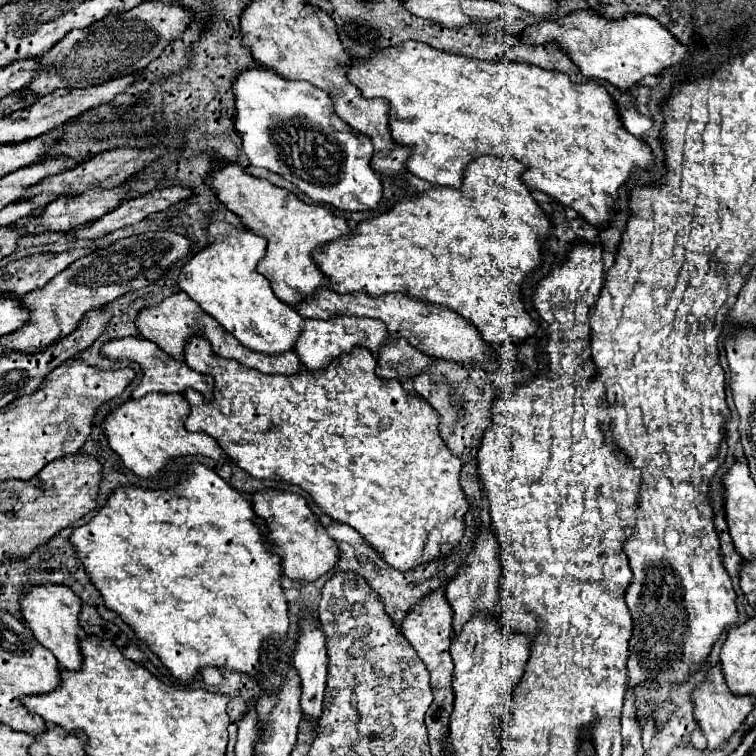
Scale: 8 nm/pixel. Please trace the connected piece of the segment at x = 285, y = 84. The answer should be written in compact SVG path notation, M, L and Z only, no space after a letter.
M256 66L238 72L232 84L236 116L234 128L242 138L244 152L252 166L266 168L284 176L304 194L308 194L318 204L332 204L340 210L376 210L382 200L382 182L370 168L370 158L374 154L368 136L352 130L344 120L340 120L332 108L332 98L312 86L310 82L292 82L276 74L268 66Z

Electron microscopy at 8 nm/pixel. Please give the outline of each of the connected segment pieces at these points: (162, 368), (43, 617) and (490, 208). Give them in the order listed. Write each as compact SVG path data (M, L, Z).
M114 338L112 342L104 342L102 344L102 356L110 358L110 360L128 360L128 362L136 362L142 368L142 380L136 386L136 390L132 392L132 398L142 398L150 392L184 392L186 388L194 388L200 394L204 394L206 398L212 398L212 388L214 382L210 376L204 376L192 368L186 366L186 362L176 360L172 356L168 356L164 350L160 350L156 344L152 344L150 340L144 338Z
M56 584L24 586L20 610L22 610L22 620L30 626L36 640L56 656L56 660L60 662L60 668L80 670L80 664L82 664L82 652L78 646L80 642L80 626L78 626L80 598L68 586L56 586Z
M480 156L468 164L460 188L432 186L412 198L404 198L384 214L362 220L350 234L322 244L312 252L312 258L320 272L326 274L328 288L338 294L360 290L370 296L406 292L454 310L478 328L488 344L526 340L538 330L538 324L526 312L518 290L526 274L540 264L542 244L550 236L552 224L520 182L522 172L524 166L518 160Z

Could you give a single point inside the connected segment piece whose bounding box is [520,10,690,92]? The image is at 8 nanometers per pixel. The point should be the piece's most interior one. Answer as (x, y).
(623, 52)

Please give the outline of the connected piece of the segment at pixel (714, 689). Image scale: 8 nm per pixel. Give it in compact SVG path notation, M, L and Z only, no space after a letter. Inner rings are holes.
M714 666L706 674L706 680L698 688L694 688L692 702L694 702L694 720L702 728L704 736L708 740L708 748L712 748L712 750L718 748L720 744L724 744L740 728L742 720L752 712L752 706L754 706L752 696L736 696L728 690L722 670L718 666Z

